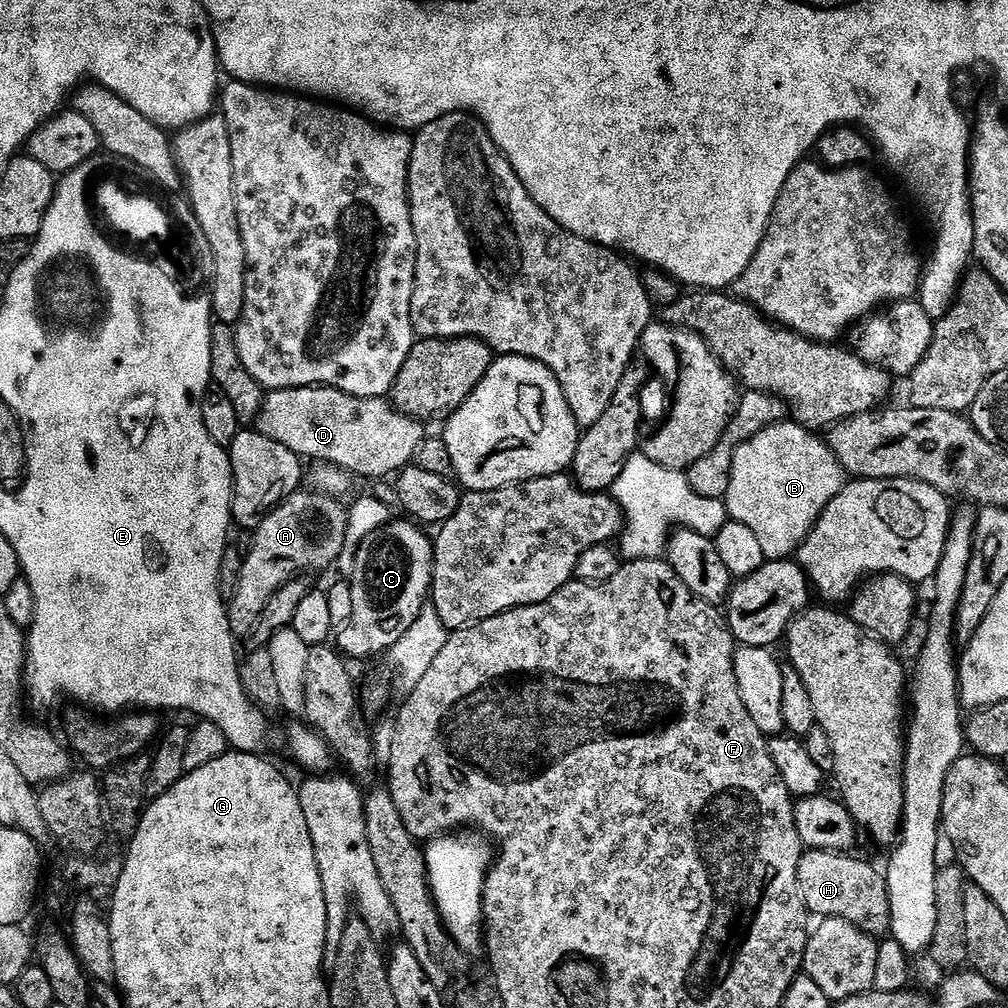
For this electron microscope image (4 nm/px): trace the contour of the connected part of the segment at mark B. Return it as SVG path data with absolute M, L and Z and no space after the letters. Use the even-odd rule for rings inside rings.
M781 422L754 434L734 454L726 497L728 514L754 530L765 561L789 559L812 533L822 510L844 488L844 467L816 436L798 423Z

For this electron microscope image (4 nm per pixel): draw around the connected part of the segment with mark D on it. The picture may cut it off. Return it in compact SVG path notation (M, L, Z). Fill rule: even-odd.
M277 388L265 397L264 405L260 408L258 423L260 423L258 424L259 432L266 434L270 438L274 438L278 442L282 442L282 446L294 450L294 454L305 461L325 460L323 462L325 465L344 469L356 478L365 476L368 480L380 480L383 476L392 478L403 472L405 468L409 467L415 461L418 446L422 446L422 442L426 439L426 431L424 432L425 425L421 421L415 420L414 417L399 412L397 408L392 407L387 399L375 396L374 398L366 398L364 400L361 396L351 396L337 388Z

